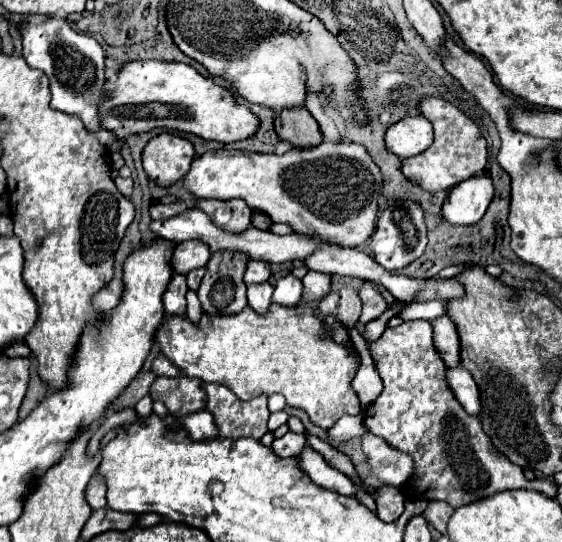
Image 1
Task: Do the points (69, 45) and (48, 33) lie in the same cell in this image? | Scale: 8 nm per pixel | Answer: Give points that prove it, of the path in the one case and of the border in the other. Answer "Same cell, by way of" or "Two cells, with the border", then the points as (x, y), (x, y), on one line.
Same cell, by way of (58, 41)

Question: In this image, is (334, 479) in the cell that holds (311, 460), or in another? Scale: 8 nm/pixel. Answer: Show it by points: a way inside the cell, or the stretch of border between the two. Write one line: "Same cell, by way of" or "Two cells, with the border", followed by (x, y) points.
Same cell, by way of (322, 470)

